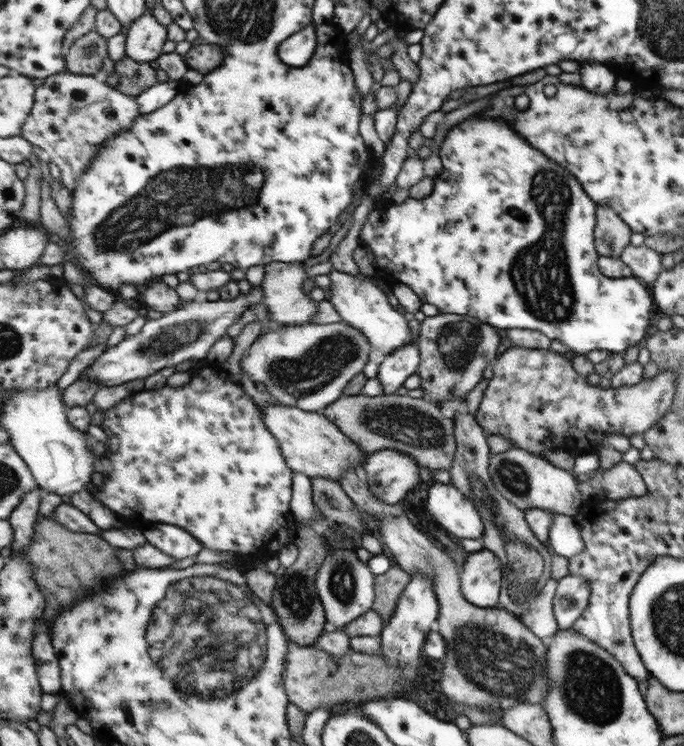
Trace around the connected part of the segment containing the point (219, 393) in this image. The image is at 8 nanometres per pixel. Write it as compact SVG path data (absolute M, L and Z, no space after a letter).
M217 363L202 364L197 370L199 374L195 374L195 371L189 372L190 382L180 388L166 385L160 389L133 393L129 397L119 400L117 405L105 412L106 420L101 428L108 436L109 447L104 457L112 462L114 472L106 480L106 484L95 488L92 492L96 499L99 499L104 505L110 506L116 514L120 514L122 508L130 508L134 512L140 512L146 520L156 520L156 522L174 524L178 528L184 528L186 532L190 532L202 543L203 548L232 552L235 558L243 554L276 556L284 546L294 541L294 528L290 515L293 470L288 462L284 462L284 454L277 438L270 434L268 428L264 426L260 408L250 400L250 396L240 388L240 385L230 384L224 376L222 377L223 372Z

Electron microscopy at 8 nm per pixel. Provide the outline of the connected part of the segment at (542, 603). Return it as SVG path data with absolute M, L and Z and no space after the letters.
M550 577L530 604L531 609L520 616L520 621L544 641L548 641L560 629L553 611L557 586L558 581Z

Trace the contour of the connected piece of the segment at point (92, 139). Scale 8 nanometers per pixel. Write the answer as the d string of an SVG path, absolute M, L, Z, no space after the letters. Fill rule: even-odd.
M60 73L47 78L46 83L37 88L37 104L22 135L44 150L47 159L61 169L64 184L74 192L78 188L80 177L94 166L94 160L100 156L107 142L123 130L130 130L137 121L141 115L141 106L137 100L138 97L118 90L101 76Z

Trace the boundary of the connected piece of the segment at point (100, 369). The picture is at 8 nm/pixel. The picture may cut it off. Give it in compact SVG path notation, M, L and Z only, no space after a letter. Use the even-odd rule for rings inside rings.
M254 285L248 295L240 294L234 300L203 301L199 298L184 302L158 319L148 319L139 333L128 335L121 343L108 348L82 377L92 378L106 387L117 387L133 380L146 380L164 368L187 360L205 360L213 344L226 335L226 330L236 324L251 304L262 303L264 297L261 285Z

